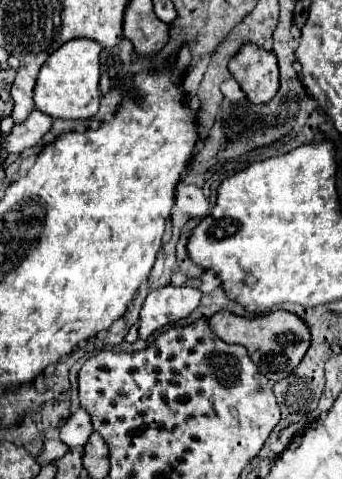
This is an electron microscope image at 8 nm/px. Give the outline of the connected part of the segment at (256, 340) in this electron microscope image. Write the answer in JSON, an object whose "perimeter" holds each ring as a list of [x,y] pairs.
{"perimeter":[[[222,310],[210,318],[210,326],[222,340],[246,346],[254,364],[272,382],[280,382],[288,374],[292,374],[310,348],[308,324],[300,316],[286,310],[274,310],[268,314],[260,314],[256,318],[244,318],[228,310]]]}

